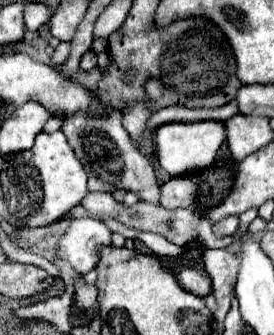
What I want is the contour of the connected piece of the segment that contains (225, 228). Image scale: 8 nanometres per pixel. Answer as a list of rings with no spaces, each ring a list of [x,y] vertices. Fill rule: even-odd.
[[[227,216],[227,218],[219,220],[219,222],[215,222],[211,230],[213,230],[213,234],[217,238],[223,238],[223,236],[231,236],[237,230],[237,226],[239,226],[239,218],[237,216]]]

